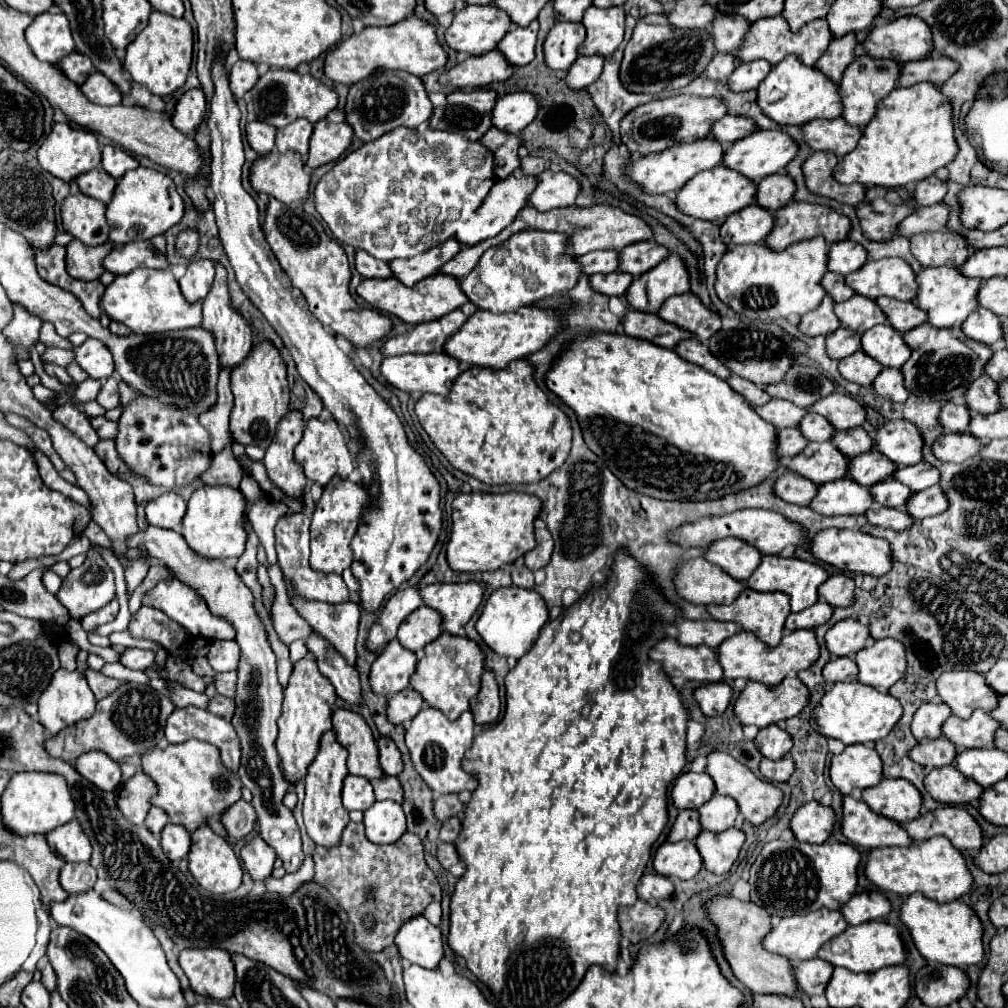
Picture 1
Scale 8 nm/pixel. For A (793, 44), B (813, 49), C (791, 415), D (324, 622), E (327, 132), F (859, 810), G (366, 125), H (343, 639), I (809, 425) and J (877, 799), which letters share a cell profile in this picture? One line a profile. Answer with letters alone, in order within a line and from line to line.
A B
C
D H
E
F
G
I
J

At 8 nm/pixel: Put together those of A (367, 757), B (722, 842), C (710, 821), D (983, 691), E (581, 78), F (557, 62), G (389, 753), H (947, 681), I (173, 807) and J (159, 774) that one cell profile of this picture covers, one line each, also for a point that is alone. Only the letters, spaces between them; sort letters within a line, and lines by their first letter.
A
B
C
D H
E
F
G
I J

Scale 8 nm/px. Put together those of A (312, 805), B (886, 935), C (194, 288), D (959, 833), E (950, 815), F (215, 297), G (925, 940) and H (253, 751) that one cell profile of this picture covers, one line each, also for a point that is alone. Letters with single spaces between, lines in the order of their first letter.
A
B
C
D E
F
G
H

